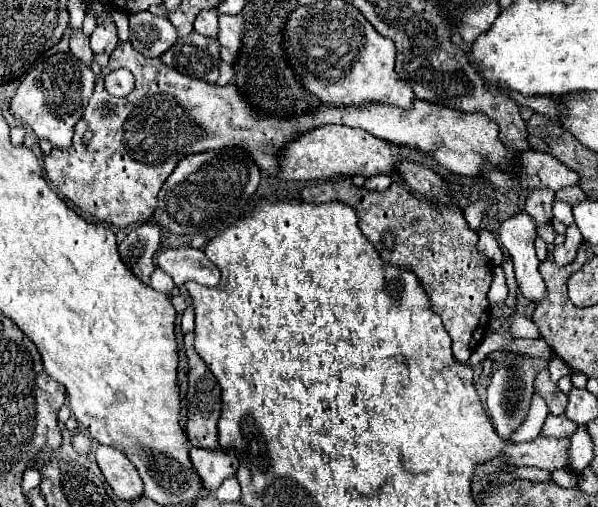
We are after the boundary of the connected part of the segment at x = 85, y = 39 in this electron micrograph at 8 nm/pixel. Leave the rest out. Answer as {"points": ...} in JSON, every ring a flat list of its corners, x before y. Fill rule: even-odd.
{"points":[[71,29,71,43,69,49,75,57,79,57,85,65,93,61,93,51,89,47,89,35,83,33,83,29]]}

